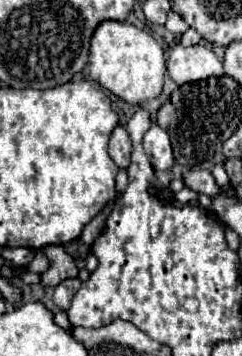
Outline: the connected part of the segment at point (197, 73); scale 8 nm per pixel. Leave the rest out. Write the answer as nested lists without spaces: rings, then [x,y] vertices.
[[[205,42],[189,48],[177,44],[169,54],[167,70],[177,84],[199,82],[211,76],[225,76],[223,62],[215,56],[213,48]]]

